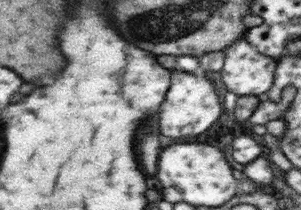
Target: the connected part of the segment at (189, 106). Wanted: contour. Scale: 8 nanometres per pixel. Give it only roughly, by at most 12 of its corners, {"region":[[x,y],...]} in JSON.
{"region":[[171,70],[158,132],[198,136],[220,114],[204,77]]}

